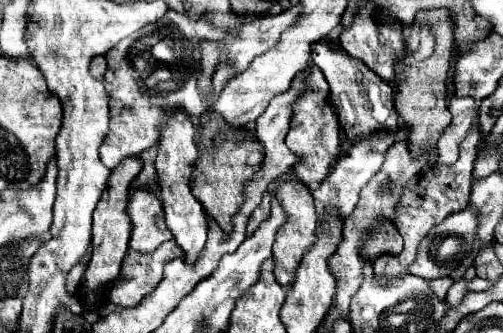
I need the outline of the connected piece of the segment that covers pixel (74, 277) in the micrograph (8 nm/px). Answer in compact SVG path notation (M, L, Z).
M92 244L88 247L88 252L86 252L86 256L82 258L82 262L80 262L80 266L76 266L76 270L74 272L70 272L68 274L68 290L74 294L76 292L76 286L78 286L78 282L80 282L80 278L82 278L82 274L84 274L84 268L86 268L86 262L90 260L90 256L92 254Z

